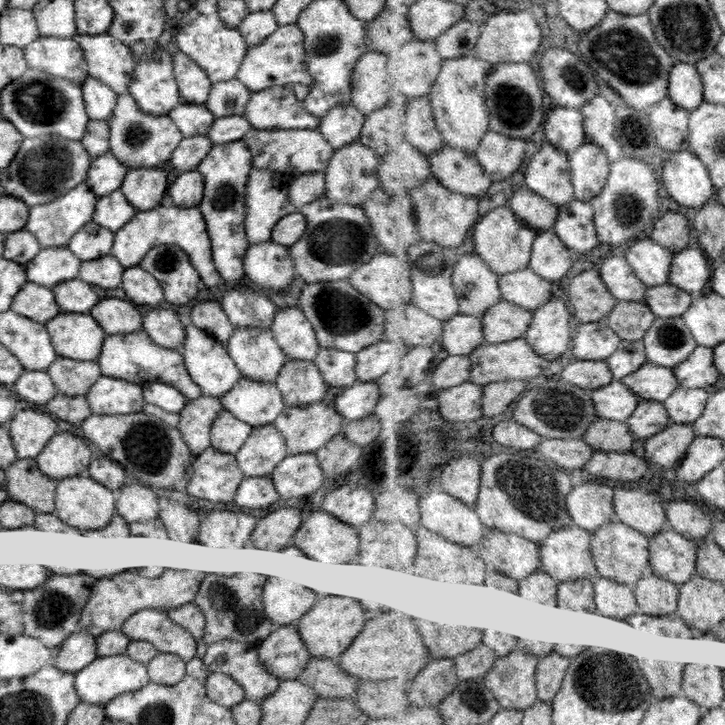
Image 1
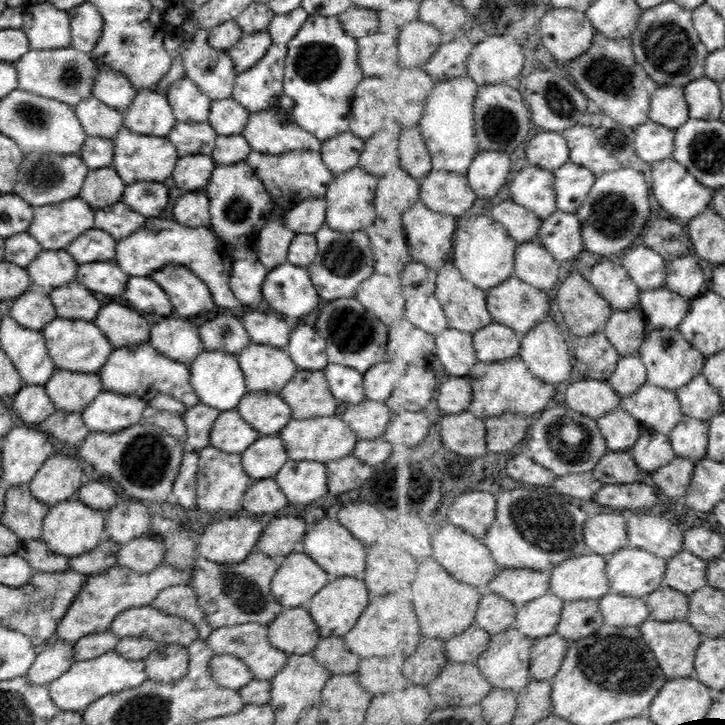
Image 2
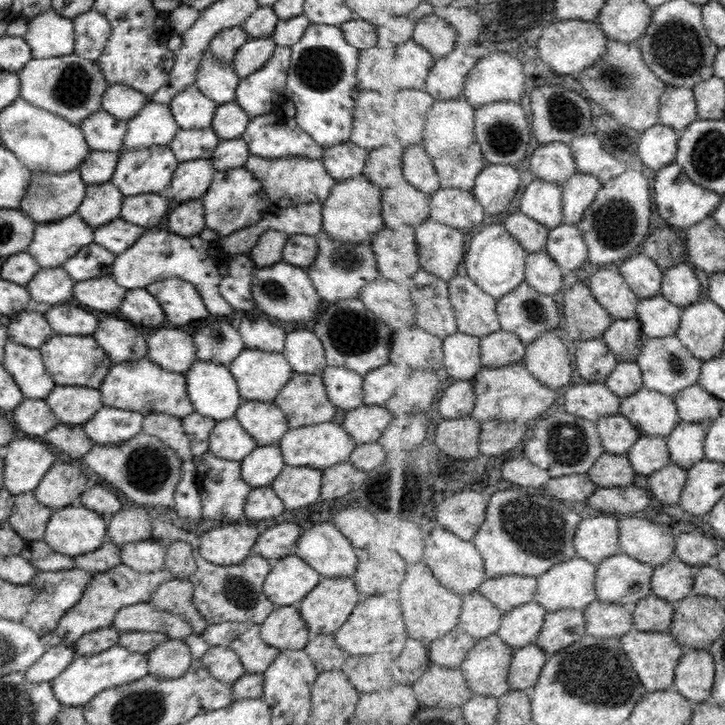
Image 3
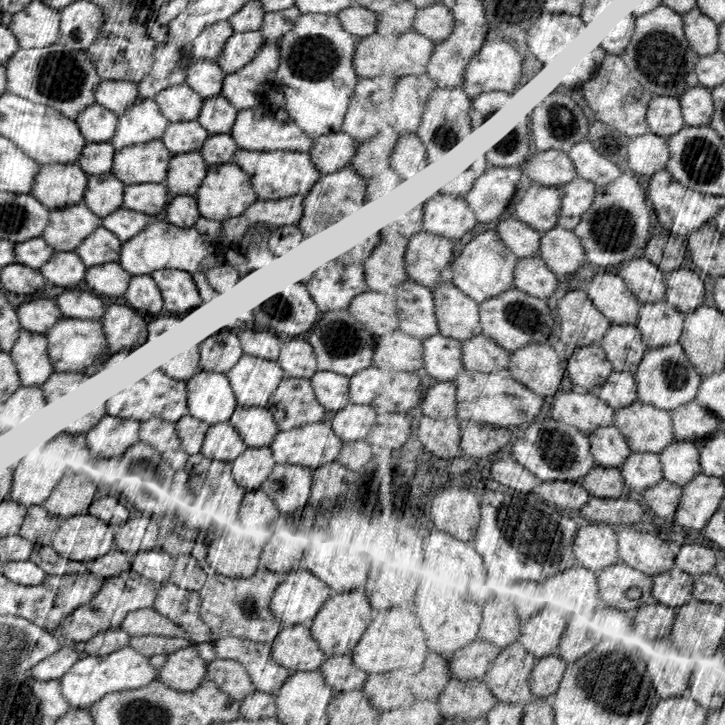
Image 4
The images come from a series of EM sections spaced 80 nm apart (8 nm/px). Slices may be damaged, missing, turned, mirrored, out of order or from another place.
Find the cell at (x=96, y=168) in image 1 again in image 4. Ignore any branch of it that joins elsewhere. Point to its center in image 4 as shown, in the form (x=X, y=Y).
(x=102, y=195)

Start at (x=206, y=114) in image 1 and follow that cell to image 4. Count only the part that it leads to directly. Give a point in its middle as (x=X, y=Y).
(x=179, y=137)

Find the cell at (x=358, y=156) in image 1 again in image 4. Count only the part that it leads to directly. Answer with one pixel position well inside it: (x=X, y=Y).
(x=335, y=208)

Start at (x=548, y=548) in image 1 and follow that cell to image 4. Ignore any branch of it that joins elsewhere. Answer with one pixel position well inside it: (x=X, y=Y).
(x=577, y=594)

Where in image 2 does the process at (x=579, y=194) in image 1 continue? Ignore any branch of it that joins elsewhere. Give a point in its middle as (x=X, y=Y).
(x=575, y=184)

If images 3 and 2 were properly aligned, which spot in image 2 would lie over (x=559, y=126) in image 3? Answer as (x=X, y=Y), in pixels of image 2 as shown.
(x=555, y=118)

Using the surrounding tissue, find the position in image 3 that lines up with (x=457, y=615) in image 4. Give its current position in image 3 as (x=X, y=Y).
(x=437, y=607)

